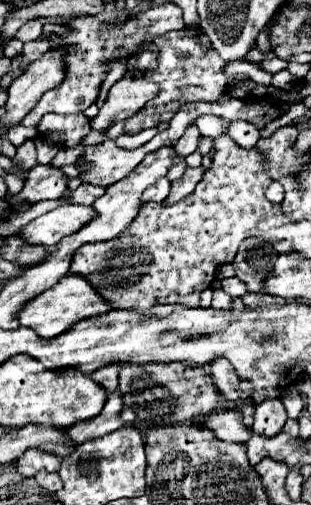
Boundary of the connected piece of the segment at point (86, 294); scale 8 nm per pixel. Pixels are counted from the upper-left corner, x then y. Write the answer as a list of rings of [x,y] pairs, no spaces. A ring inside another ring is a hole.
[[[65,275],[65,279],[61,279],[61,283],[57,283],[49,291],[43,291],[41,295],[37,295],[29,303],[25,303],[25,307],[17,313],[17,317],[19,317],[21,325],[31,327],[39,337],[51,339],[51,337],[61,335],[63,331],[71,329],[71,325],[75,325],[75,323],[89,319],[89,317],[105,315],[111,309],[113,309],[113,305],[105,303],[105,299],[101,299],[101,295],[97,295],[97,291],[93,291],[93,287],[89,287],[87,279],[81,279],[81,275]]]

